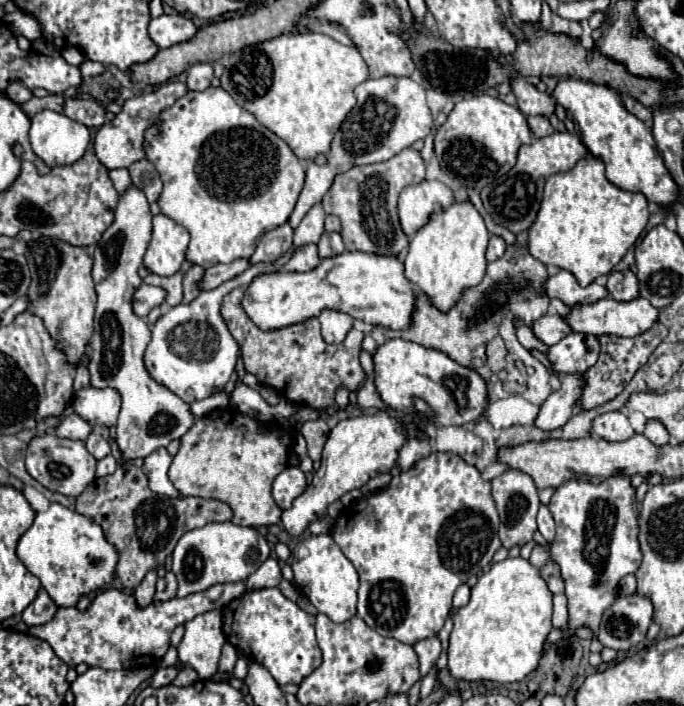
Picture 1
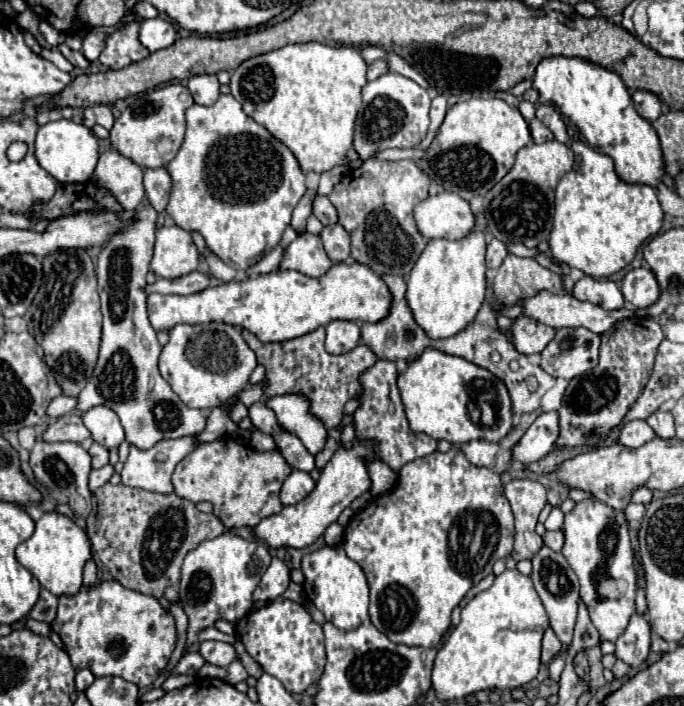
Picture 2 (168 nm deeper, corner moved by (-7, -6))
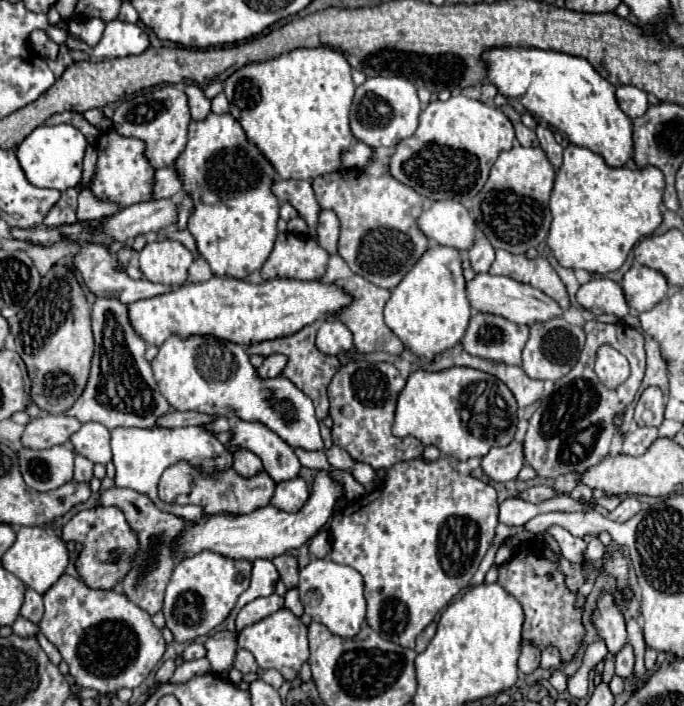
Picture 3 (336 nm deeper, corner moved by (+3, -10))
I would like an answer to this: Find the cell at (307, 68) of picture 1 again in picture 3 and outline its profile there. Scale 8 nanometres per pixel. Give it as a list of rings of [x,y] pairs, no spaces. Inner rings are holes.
[[[298,48],[268,62],[246,64],[224,82],[224,94],[230,104],[230,114],[240,122],[250,144],[274,166],[280,178],[310,180],[318,174],[340,170],[340,152],[354,142],[348,126],[350,104],[354,96],[352,68],[340,52],[330,48]]]

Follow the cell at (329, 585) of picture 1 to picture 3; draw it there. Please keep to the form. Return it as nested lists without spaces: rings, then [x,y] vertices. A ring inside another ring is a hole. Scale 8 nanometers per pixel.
[[[312,560],[306,568],[300,570],[298,590],[304,612],[312,616],[312,620],[324,624],[332,634],[340,638],[354,638],[360,632],[360,626],[366,620],[364,580],[360,572],[332,560]]]

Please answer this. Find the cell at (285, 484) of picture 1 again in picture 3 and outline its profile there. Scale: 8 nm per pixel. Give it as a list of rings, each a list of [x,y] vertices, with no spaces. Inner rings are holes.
[[[294,478],[294,480],[286,480],[286,482],[280,482],[276,486],[276,492],[270,500],[272,506],[284,510],[284,512],[298,512],[304,502],[308,500],[310,492],[308,492],[308,486],[302,478]]]

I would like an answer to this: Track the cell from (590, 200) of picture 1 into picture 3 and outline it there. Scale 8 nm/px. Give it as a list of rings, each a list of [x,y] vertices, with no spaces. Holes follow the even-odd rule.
[[[570,144],[564,150],[564,164],[556,172],[550,198],[554,220],[548,234],[548,246],[566,268],[582,268],[594,274],[618,270],[632,246],[662,224],[662,194],[664,174],[656,166],[612,168],[602,156]]]

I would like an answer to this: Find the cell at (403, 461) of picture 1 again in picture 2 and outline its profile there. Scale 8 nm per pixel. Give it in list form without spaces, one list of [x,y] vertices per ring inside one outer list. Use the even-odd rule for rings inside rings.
[[[378,360],[372,366],[372,370],[364,372],[364,394],[358,398],[360,408],[354,412],[354,424],[356,424],[356,438],[376,440],[378,458],[386,462],[394,472],[400,472],[404,464],[432,454],[436,450],[436,440],[430,438],[428,434],[416,434],[410,430],[396,388],[396,374],[398,370],[392,360]]]

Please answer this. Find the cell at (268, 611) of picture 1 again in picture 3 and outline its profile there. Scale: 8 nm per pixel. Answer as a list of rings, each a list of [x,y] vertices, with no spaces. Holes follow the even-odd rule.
[[[282,608],[242,630],[238,636],[238,648],[250,650],[260,668],[274,668],[286,680],[292,680],[300,672],[300,666],[308,660],[308,630],[300,622],[300,618],[290,614],[290,610]]]

